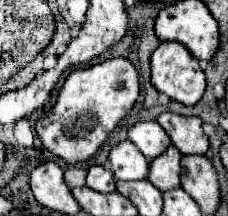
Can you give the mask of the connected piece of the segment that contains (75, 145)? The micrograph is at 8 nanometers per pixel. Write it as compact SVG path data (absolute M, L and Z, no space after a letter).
M109 59L85 69L75 69L65 79L65 85L57 93L57 101L51 111L45 113L45 117L35 121L35 131L39 131L39 139L47 151L61 157L67 163L81 163L91 159L101 143L107 139L107 135L117 127L117 123L127 115L127 111L133 107L133 103L139 97L139 77L135 67L127 59Z

